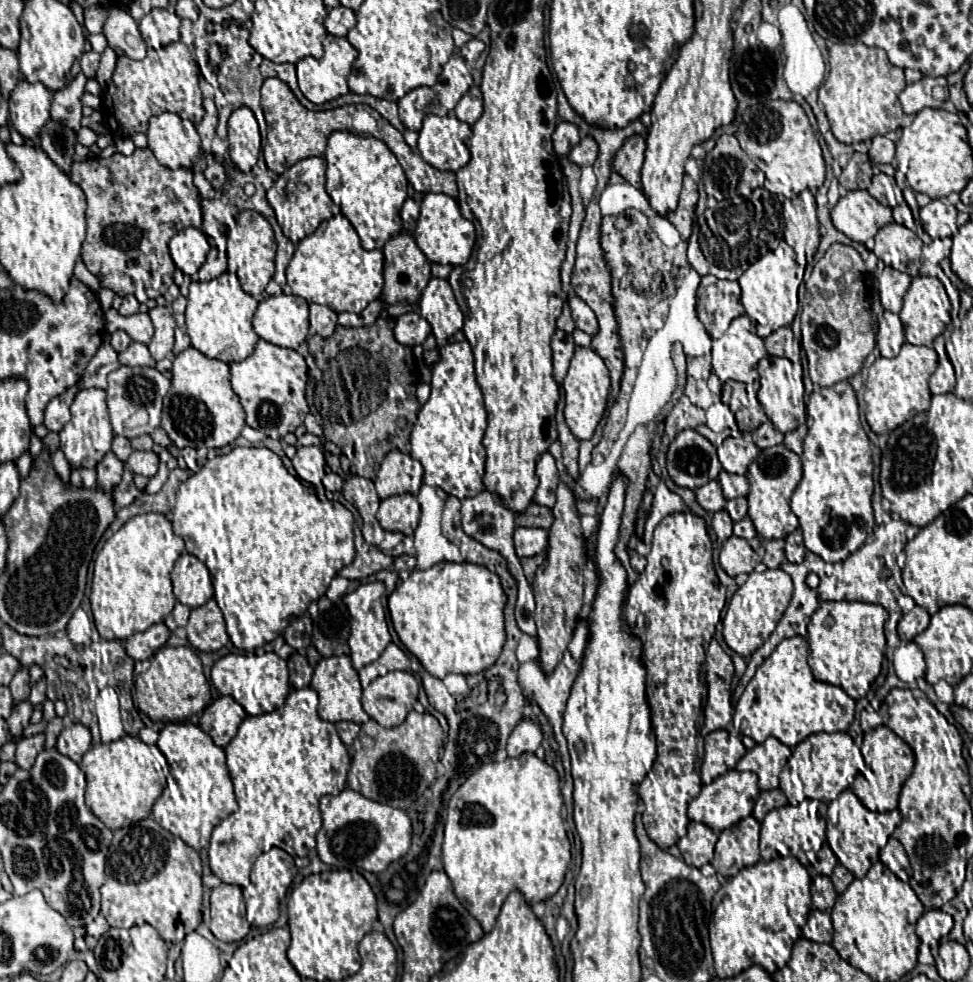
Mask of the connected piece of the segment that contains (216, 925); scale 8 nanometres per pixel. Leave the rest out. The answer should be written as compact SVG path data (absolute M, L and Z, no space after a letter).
M220 884L212 888L210 895L211 924L210 932L222 942L240 942L250 924L244 916L244 900L242 888Z

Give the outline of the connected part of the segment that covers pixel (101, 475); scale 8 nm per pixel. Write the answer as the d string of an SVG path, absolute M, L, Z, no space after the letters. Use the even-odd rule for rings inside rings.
M106 452L102 462L98 462L96 470L98 470L98 486L104 490L112 490L122 480L124 462L120 458L116 458L114 452Z

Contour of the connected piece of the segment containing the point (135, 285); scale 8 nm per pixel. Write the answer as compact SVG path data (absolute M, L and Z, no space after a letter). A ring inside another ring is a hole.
M136 148L134 154L122 156L114 154L110 158L90 158L86 162L74 162L70 170L70 178L82 188L86 194L86 238L82 242L82 260L86 268L110 290L114 290L118 296L134 294L138 302L146 302L148 298L162 296L168 286L172 284L172 274L176 270L170 252L168 242L170 238L186 228L202 226L202 212L198 202L198 190L192 182L190 170L170 170L150 154L150 148Z

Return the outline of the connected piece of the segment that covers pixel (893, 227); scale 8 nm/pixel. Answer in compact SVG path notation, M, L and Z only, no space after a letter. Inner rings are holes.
M892 222L876 234L874 254L896 270L918 276L922 264L922 240L906 226Z

